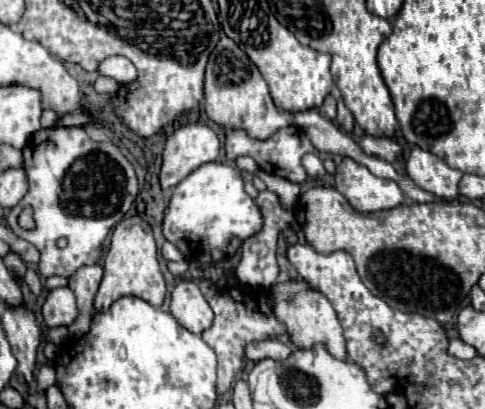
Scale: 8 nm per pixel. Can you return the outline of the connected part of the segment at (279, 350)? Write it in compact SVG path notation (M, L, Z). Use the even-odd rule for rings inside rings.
M265 339L265 341L253 341L245 347L245 357L251 361L261 361L261 359L277 359L285 361L291 355L291 349L279 341L279 339Z

